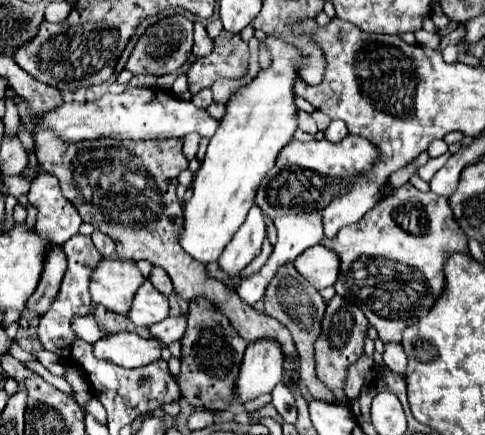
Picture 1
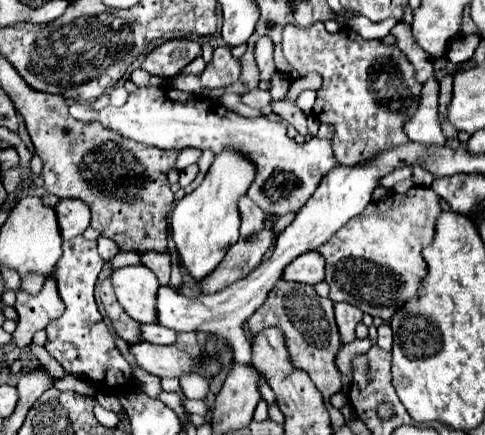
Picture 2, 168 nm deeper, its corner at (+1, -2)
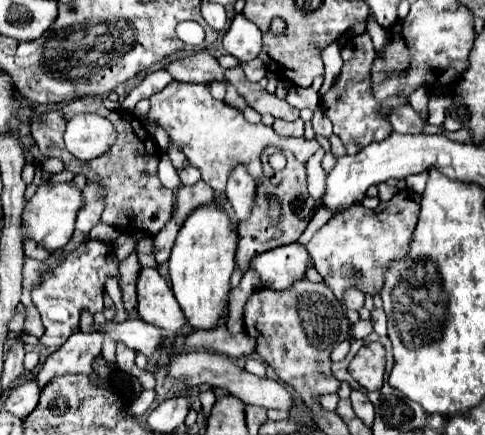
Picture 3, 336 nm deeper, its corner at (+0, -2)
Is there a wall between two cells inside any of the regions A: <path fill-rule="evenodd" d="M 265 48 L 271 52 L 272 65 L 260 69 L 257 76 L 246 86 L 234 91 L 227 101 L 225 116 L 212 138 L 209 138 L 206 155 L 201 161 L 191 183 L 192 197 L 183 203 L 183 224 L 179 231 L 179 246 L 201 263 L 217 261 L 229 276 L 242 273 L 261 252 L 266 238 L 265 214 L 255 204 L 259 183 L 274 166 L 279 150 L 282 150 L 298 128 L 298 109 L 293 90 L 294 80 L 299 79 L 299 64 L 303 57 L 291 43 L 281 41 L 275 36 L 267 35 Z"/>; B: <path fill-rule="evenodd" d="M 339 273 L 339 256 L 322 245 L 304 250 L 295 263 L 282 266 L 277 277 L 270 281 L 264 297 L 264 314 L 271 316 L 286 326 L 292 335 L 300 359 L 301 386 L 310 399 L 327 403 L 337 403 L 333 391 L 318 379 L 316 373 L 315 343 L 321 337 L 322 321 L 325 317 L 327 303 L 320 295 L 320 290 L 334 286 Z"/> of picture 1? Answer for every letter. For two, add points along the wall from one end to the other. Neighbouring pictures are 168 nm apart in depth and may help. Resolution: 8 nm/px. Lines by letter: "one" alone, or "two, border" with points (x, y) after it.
A: two, border (254, 202), (239, 228), (216, 260)
B: two, border (294, 263), (293, 266), (297, 271), (319, 291)

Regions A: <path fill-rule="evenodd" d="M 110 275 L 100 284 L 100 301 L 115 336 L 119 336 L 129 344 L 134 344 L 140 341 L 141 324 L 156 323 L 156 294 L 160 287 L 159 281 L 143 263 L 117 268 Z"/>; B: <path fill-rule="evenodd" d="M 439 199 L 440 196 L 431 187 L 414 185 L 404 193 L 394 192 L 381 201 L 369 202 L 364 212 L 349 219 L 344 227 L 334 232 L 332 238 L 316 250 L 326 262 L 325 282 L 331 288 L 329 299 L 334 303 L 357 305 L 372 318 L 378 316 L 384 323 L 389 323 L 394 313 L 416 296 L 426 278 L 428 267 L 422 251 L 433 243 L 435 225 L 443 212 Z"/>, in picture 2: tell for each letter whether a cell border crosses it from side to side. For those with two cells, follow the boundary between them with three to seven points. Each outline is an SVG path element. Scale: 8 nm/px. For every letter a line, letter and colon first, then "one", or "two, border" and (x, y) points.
A: two, border (108, 278), (118, 304), (133, 319), (141, 323)
B: one

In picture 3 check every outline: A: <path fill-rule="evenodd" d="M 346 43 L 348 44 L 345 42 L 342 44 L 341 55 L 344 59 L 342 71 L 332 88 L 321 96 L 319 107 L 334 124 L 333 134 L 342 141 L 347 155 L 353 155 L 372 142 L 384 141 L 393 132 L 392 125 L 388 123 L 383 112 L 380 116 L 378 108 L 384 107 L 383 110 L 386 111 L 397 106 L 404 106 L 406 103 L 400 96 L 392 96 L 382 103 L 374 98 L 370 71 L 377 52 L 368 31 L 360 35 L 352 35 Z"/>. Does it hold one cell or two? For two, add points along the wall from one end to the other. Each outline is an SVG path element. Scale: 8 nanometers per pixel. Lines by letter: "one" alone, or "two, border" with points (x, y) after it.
A: one

